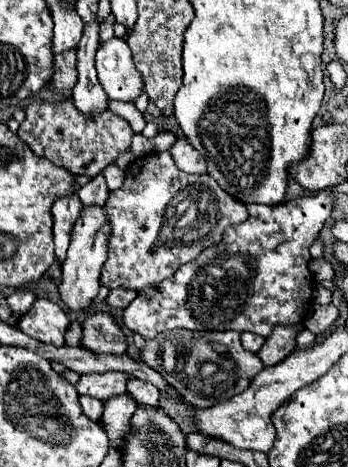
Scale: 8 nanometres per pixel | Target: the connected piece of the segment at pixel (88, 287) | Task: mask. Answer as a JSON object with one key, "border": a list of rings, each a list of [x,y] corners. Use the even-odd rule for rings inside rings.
{"border":[[[91,206],[83,208],[79,220],[71,232],[71,244],[67,250],[67,260],[63,262],[63,276],[59,284],[61,300],[71,310],[85,310],[91,306],[93,298],[99,292],[99,270],[107,258],[107,238],[109,238],[109,222],[105,218],[105,210]]]}

